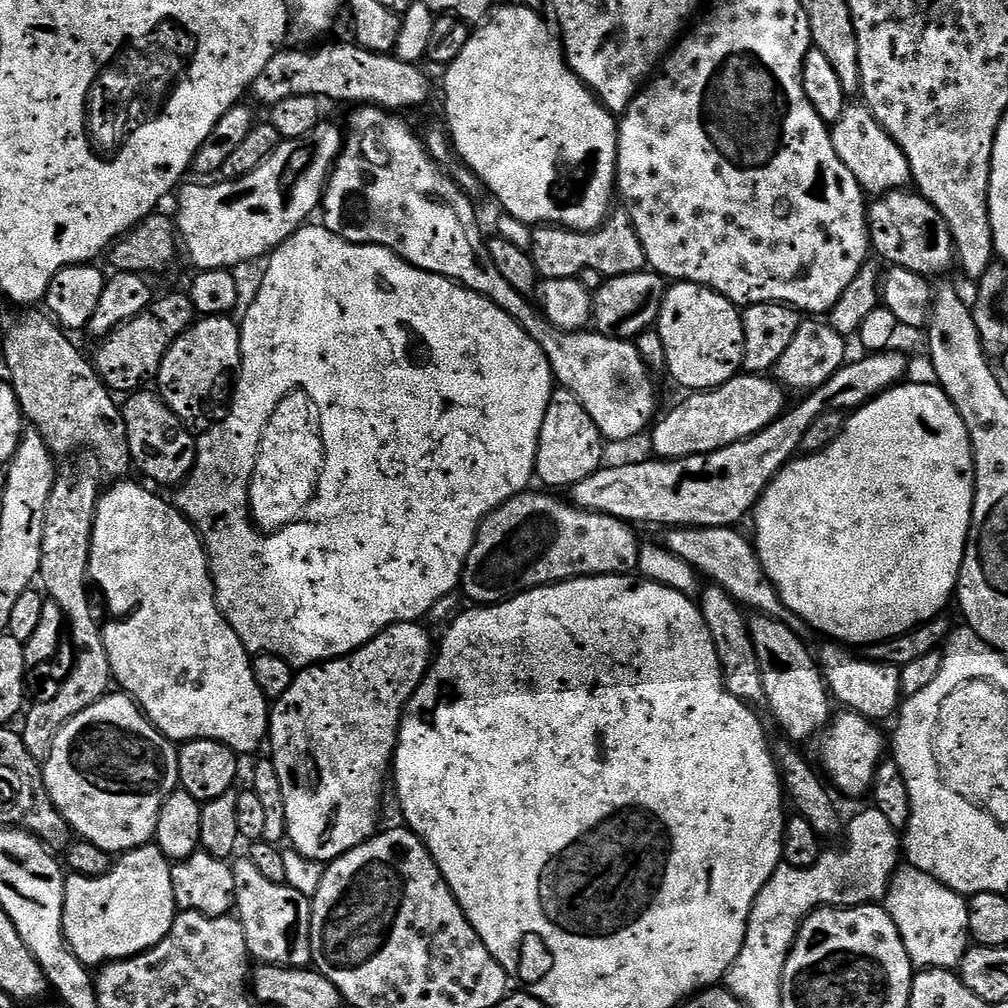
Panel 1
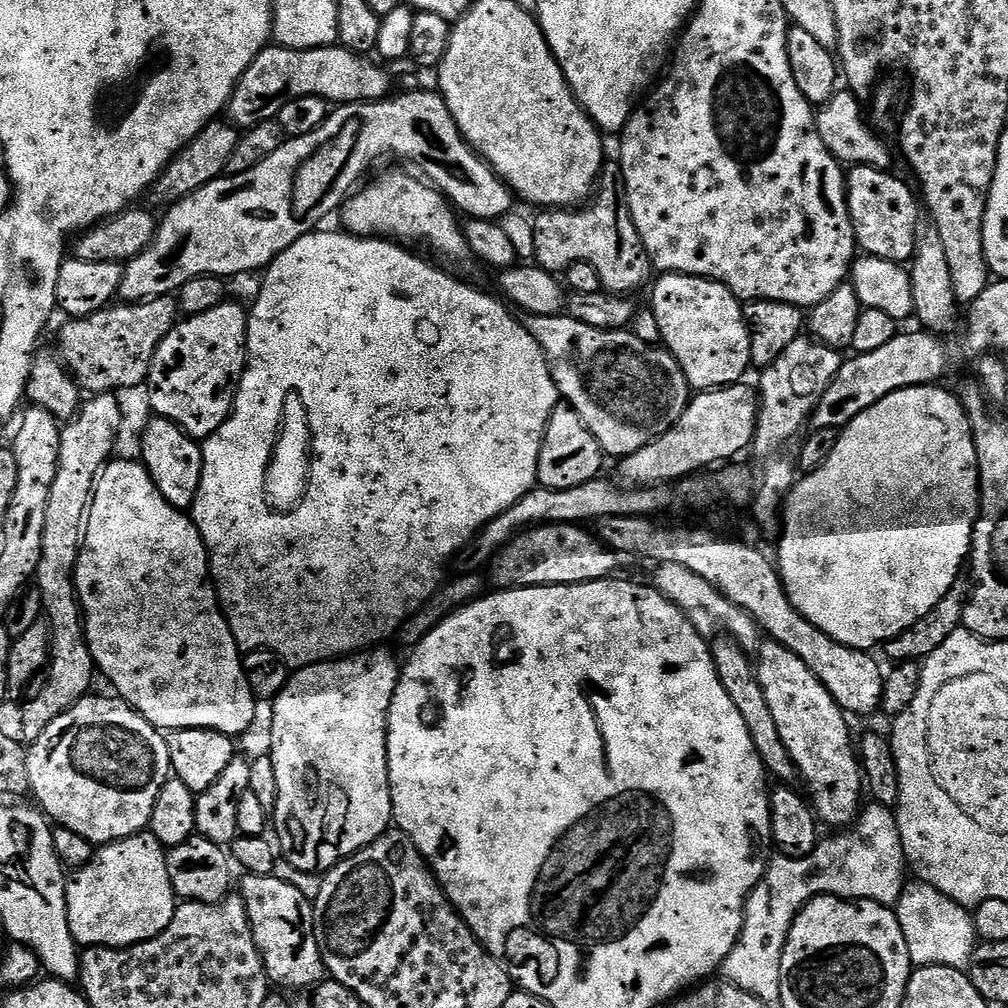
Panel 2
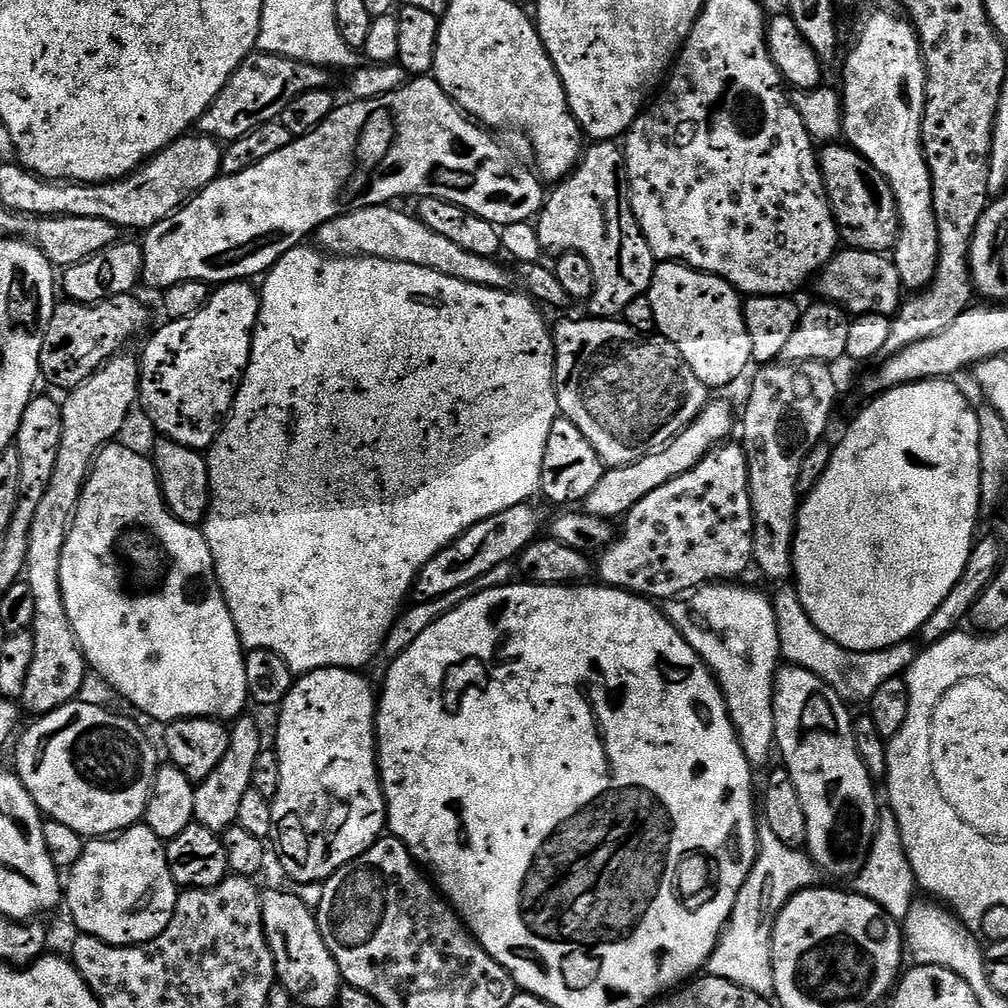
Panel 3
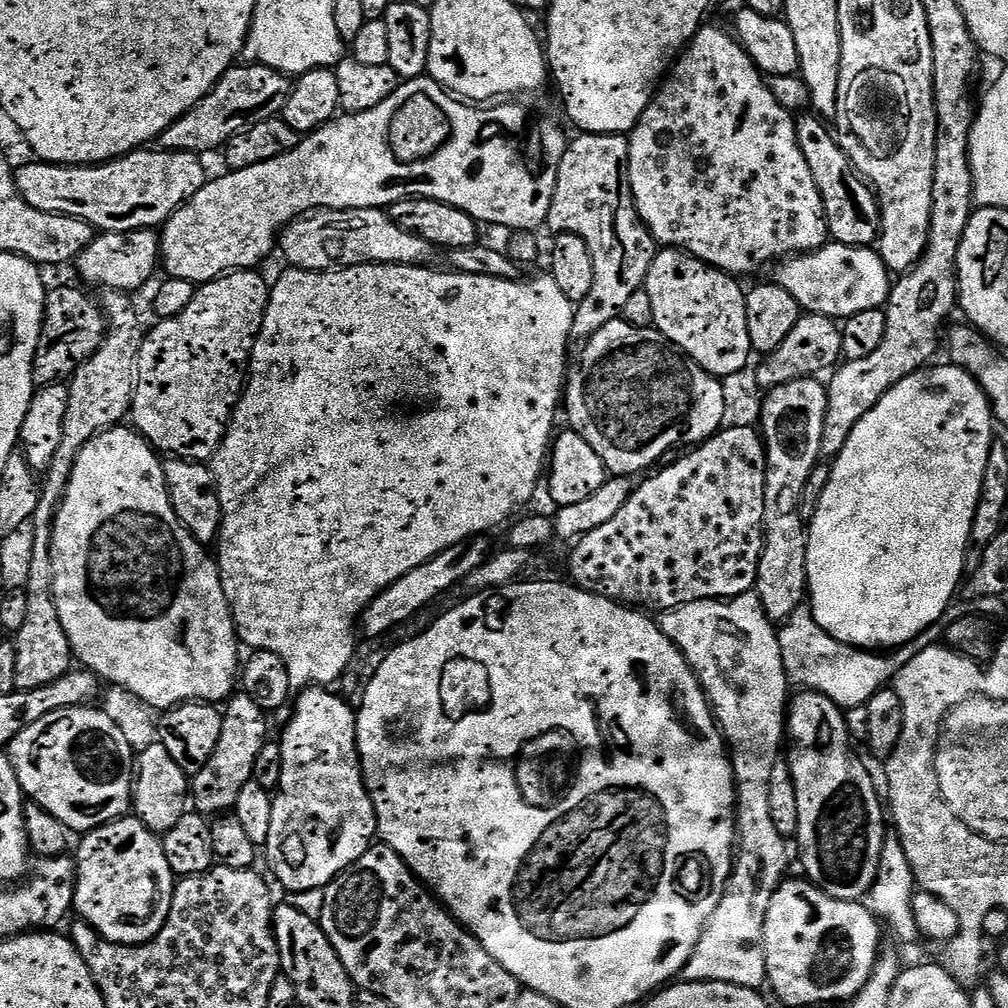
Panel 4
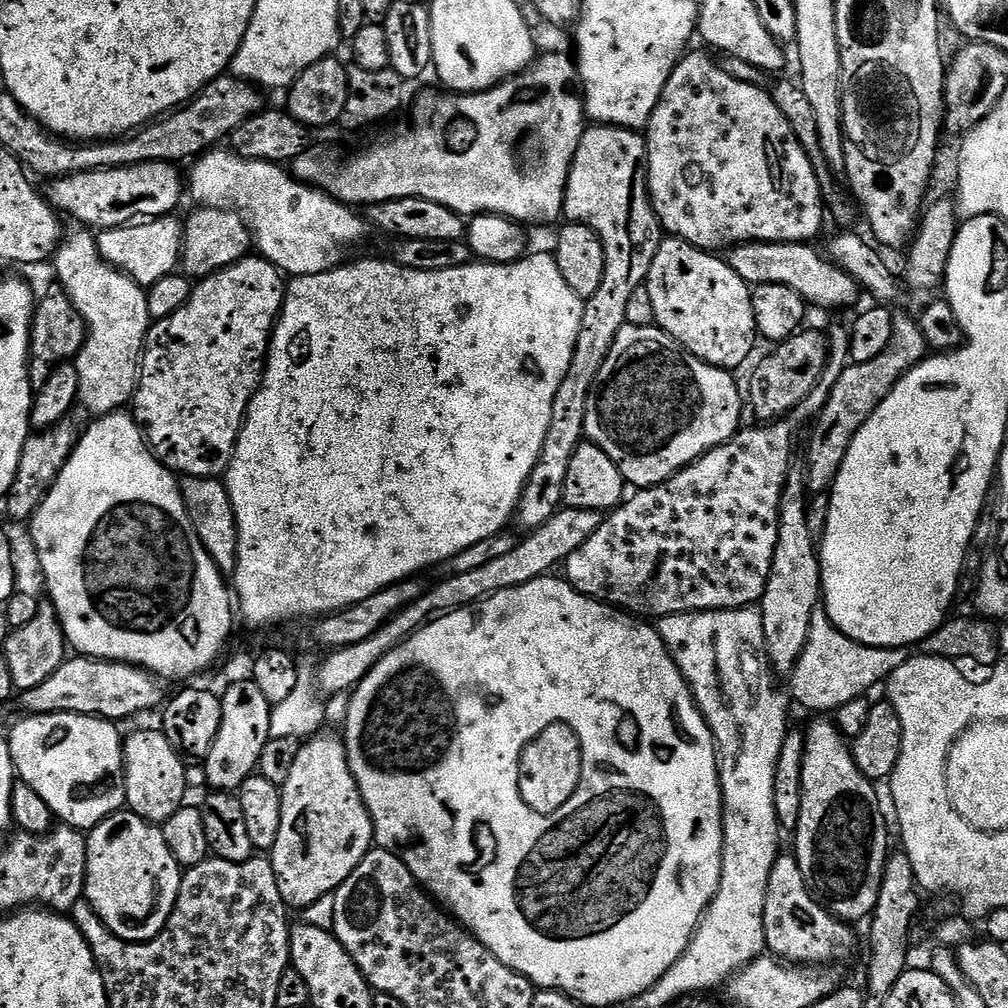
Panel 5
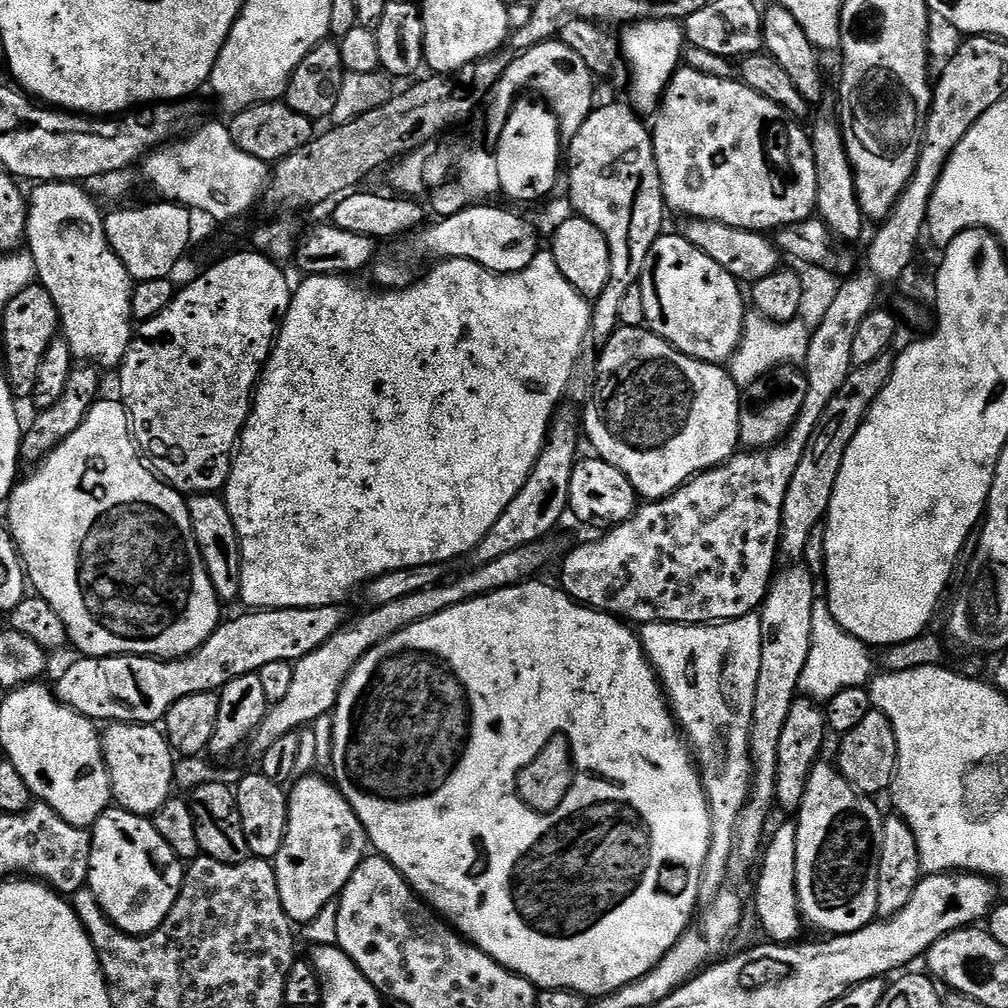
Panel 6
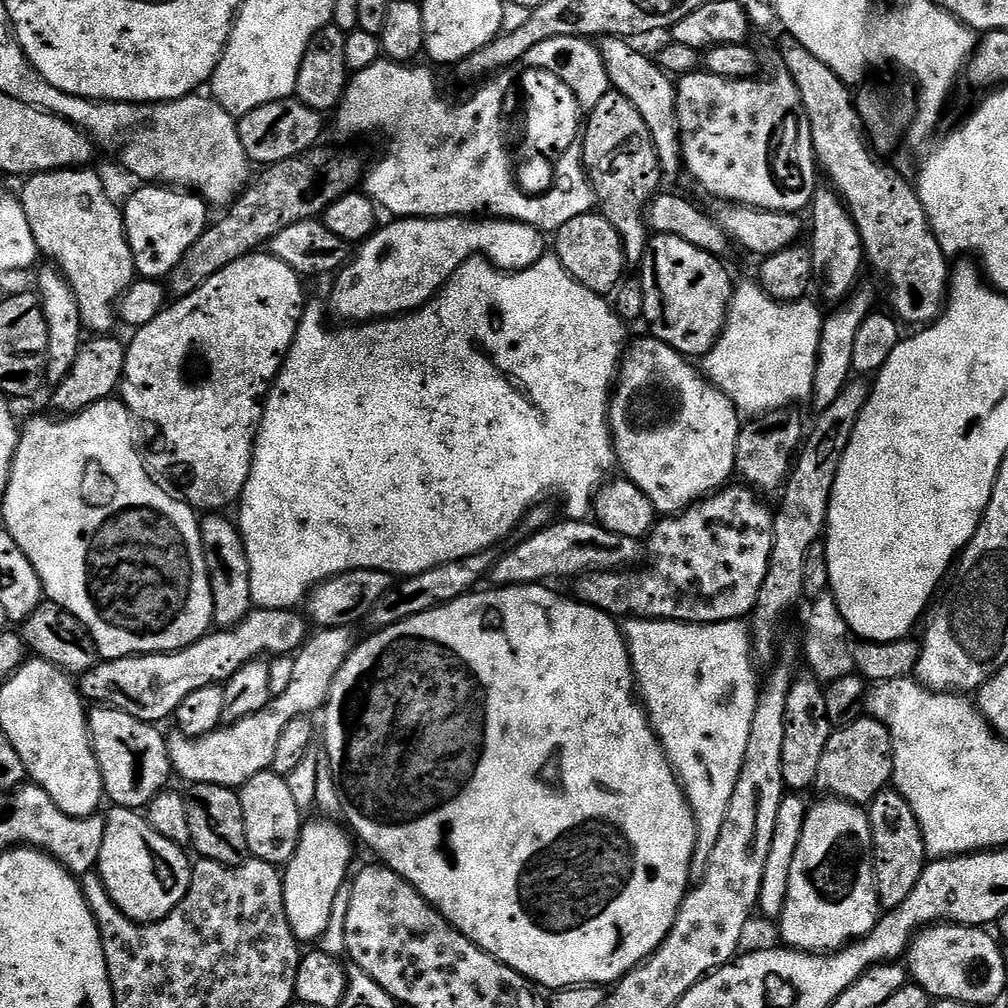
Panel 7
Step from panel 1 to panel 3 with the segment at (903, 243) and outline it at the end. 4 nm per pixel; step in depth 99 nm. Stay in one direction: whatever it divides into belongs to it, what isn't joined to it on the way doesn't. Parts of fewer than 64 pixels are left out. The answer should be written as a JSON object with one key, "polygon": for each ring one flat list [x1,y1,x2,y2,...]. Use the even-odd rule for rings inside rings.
{"polygon":[[844,142,825,143,819,149,818,159,841,241,860,252,891,253,900,232,900,215,886,178,870,166,868,159]]}

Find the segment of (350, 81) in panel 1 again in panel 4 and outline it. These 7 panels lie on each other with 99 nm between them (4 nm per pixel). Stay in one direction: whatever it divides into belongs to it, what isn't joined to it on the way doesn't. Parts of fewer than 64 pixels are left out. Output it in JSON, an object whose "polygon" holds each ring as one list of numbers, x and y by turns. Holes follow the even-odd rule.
{"polygon":[[240,62,208,91,186,114,182,114,160,136,158,144,166,152,194,152,205,154,223,149,234,134,258,122,280,116,292,93,293,81,285,73,270,66]]}

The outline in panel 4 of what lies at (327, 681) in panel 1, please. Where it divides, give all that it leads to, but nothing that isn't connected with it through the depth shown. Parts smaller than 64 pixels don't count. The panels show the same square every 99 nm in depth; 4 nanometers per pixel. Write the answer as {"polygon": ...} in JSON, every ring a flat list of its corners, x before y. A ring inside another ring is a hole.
{"polygon":[[324,686,305,688,295,700,296,713,285,726,284,737,278,740,282,746,282,778,272,802,270,838,266,845,272,872,289,893,327,888,331,880,373,847,378,836,376,811,364,784,356,749,356,708]]}

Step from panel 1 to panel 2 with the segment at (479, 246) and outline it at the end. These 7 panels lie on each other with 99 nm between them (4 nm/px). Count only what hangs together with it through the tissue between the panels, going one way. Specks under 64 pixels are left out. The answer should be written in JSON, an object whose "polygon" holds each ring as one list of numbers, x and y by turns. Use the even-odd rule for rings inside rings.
{"polygon":[[384,172,377,180,369,179,343,205,343,227,354,236,391,238,396,242,413,240,416,244,433,248,448,260,469,259,468,239,464,237,463,227,459,223,456,225,457,213,448,197,417,176,408,172],[525,315,523,326,542,346,544,357,552,377,556,383,557,393,563,403,568,404,586,422,590,434,598,442,605,457,623,458,642,450,654,438,666,434,678,418,686,410,690,399,690,385,682,366,678,366,675,358,663,346,650,346,642,342,631,330,611,332,610,330,594,330,594,326,586,326,586,322,578,322,573,316]]}

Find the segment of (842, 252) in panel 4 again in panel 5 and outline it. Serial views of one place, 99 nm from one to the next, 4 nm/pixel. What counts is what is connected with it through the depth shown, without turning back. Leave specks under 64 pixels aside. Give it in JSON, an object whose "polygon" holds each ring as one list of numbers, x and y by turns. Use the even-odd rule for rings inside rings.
{"polygon":[[774,242,773,244,737,244,726,252,728,265,750,286,773,284,790,286,794,294,804,299,805,305,816,308,848,308,859,296,862,289,850,274,843,272,837,264,825,258,819,251,812,249,811,243,791,244]]}

